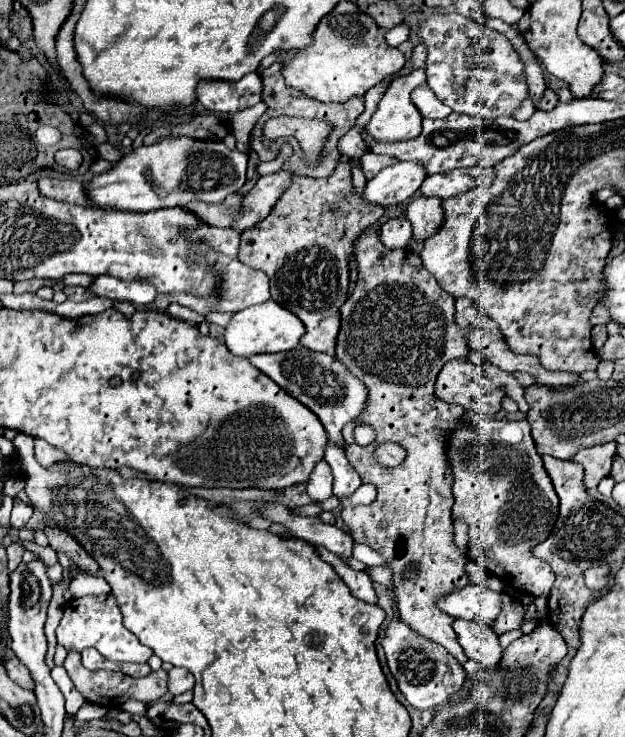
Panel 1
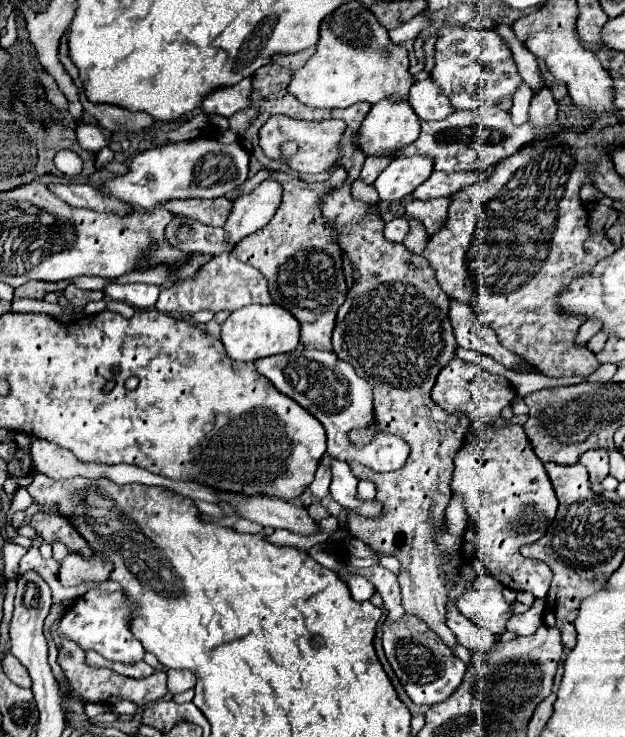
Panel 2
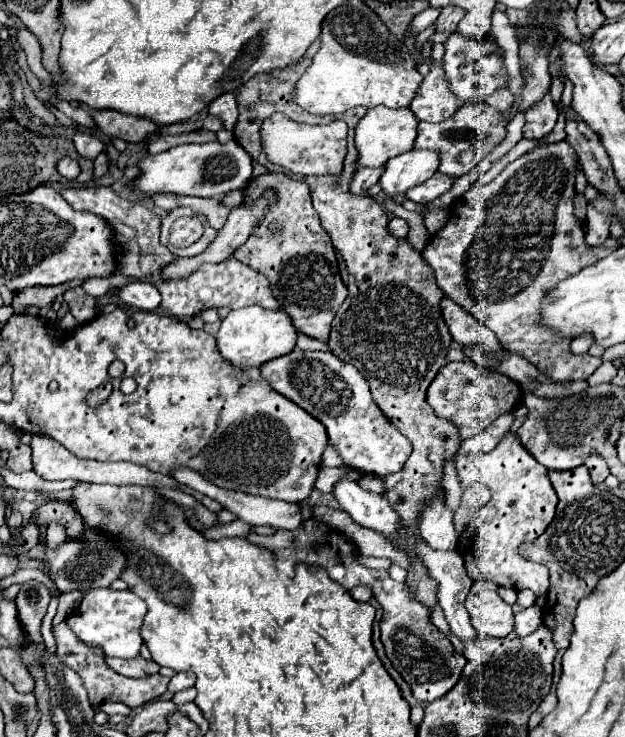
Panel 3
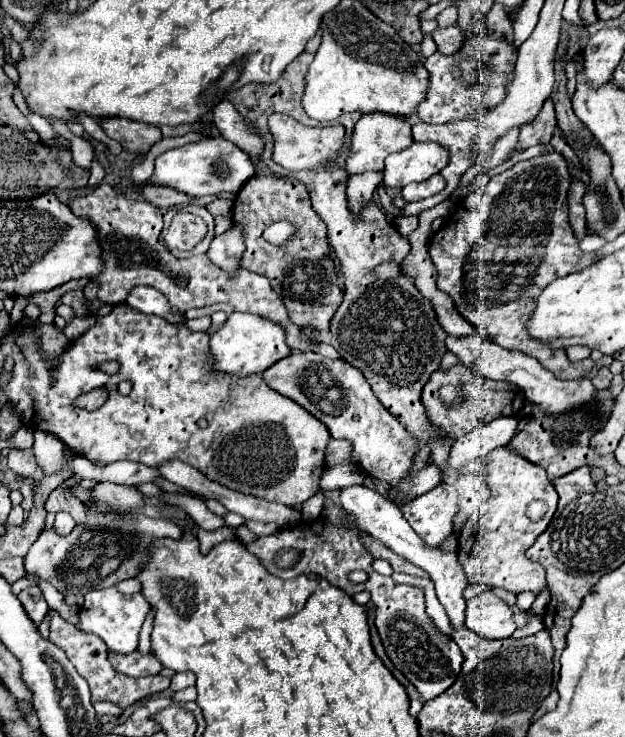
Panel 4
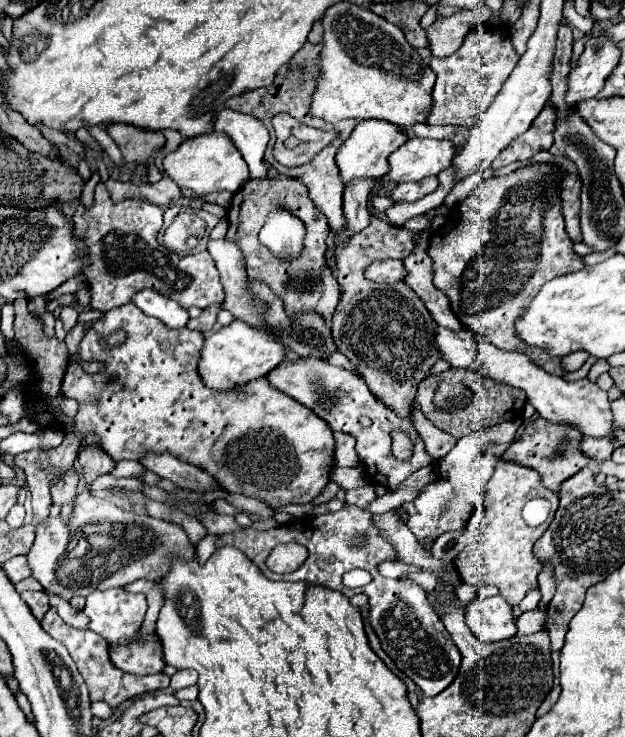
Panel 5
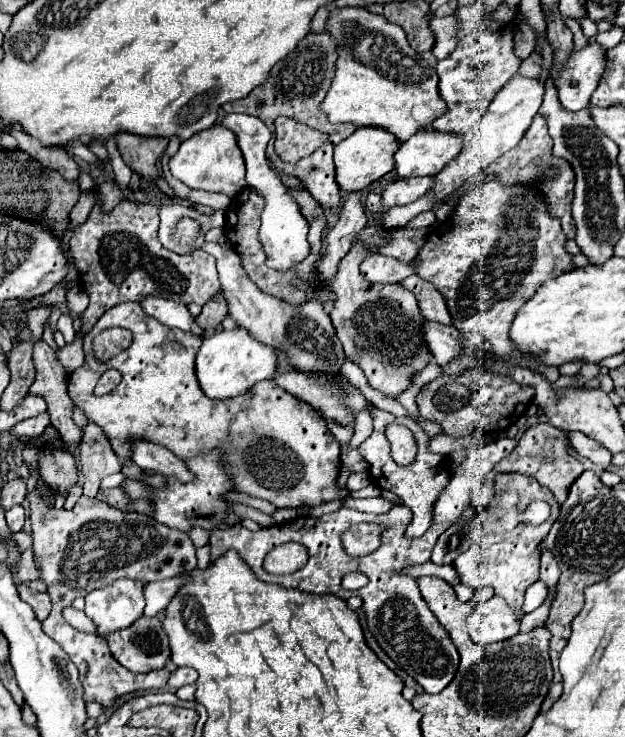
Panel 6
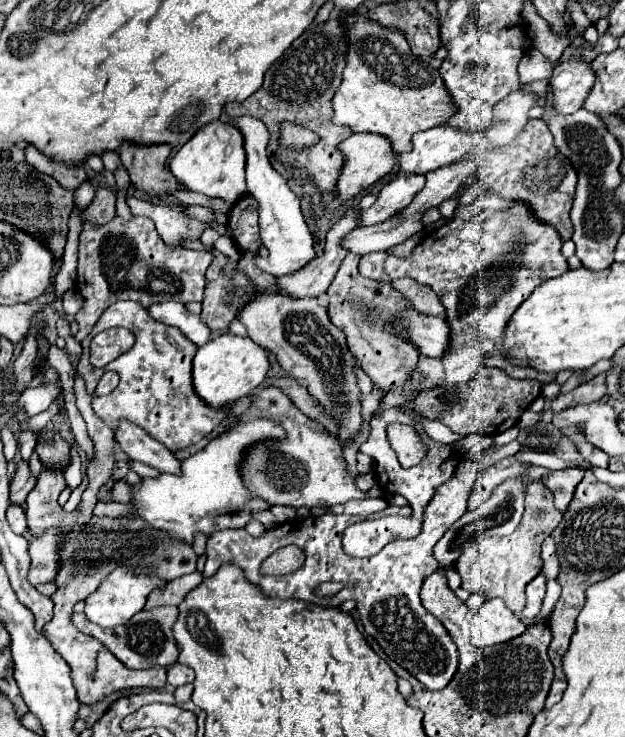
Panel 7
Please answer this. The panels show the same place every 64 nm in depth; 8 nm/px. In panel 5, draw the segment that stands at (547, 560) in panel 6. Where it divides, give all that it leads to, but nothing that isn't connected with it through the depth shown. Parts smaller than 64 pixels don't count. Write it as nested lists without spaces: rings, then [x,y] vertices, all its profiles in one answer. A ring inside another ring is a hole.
[[[544,564],[544,572],[540,574],[540,586],[538,586],[538,588],[540,588],[541,600],[537,608],[539,610],[545,610],[554,595],[554,580],[552,580],[552,570],[550,570],[550,566],[546,566],[546,564]]]

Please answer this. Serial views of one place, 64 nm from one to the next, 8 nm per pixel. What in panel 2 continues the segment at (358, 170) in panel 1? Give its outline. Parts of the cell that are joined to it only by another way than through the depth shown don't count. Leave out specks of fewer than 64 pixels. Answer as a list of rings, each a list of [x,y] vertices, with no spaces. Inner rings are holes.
[[[356,178],[352,182],[352,196],[362,202],[378,202],[378,196],[374,196],[374,188],[370,188],[362,178]]]

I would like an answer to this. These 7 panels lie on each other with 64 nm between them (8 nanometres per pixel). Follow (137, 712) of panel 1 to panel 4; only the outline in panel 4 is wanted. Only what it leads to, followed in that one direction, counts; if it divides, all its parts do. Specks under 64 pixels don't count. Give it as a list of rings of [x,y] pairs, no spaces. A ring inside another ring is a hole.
[[[96,702],[96,704],[94,704],[94,710],[96,710],[96,714],[98,714],[98,716],[102,716],[102,714],[120,716],[120,714],[124,712],[124,708],[120,708],[120,706],[112,704],[112,702]]]

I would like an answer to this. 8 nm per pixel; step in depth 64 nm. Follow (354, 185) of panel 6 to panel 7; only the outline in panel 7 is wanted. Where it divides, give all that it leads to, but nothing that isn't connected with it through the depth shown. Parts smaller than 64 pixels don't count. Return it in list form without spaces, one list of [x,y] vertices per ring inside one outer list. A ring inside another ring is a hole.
[[[366,132],[366,134],[352,134],[350,138],[346,138],[344,142],[338,144],[340,154],[344,156],[344,164],[338,176],[338,186],[336,186],[336,198],[328,204],[330,210],[340,208],[346,200],[354,198],[358,192],[370,188],[376,180],[380,180],[384,174],[388,174],[392,170],[392,166],[396,164],[396,154],[392,150],[390,141],[379,134]]]

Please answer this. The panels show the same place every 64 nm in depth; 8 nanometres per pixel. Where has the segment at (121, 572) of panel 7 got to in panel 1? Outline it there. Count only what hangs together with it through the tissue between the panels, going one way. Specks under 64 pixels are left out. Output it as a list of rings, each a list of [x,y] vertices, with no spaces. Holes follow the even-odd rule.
[[[84,596],[74,598],[64,604],[64,616],[60,620],[60,626],[56,628],[56,638],[62,648],[82,652],[84,648],[96,648],[104,658],[114,662],[148,662],[154,654],[148,646],[142,646],[138,638],[132,636],[122,624],[122,612],[114,600],[114,596]]]

